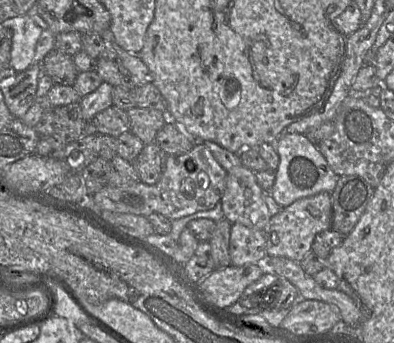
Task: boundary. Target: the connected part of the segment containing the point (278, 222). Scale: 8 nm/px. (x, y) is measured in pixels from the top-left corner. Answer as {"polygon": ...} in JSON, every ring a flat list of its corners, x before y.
{"polygon":[[321,192,296,200,271,217,265,231,267,258,284,257,300,263,311,251,315,236,320,232,331,229,331,222,331,193]]}

